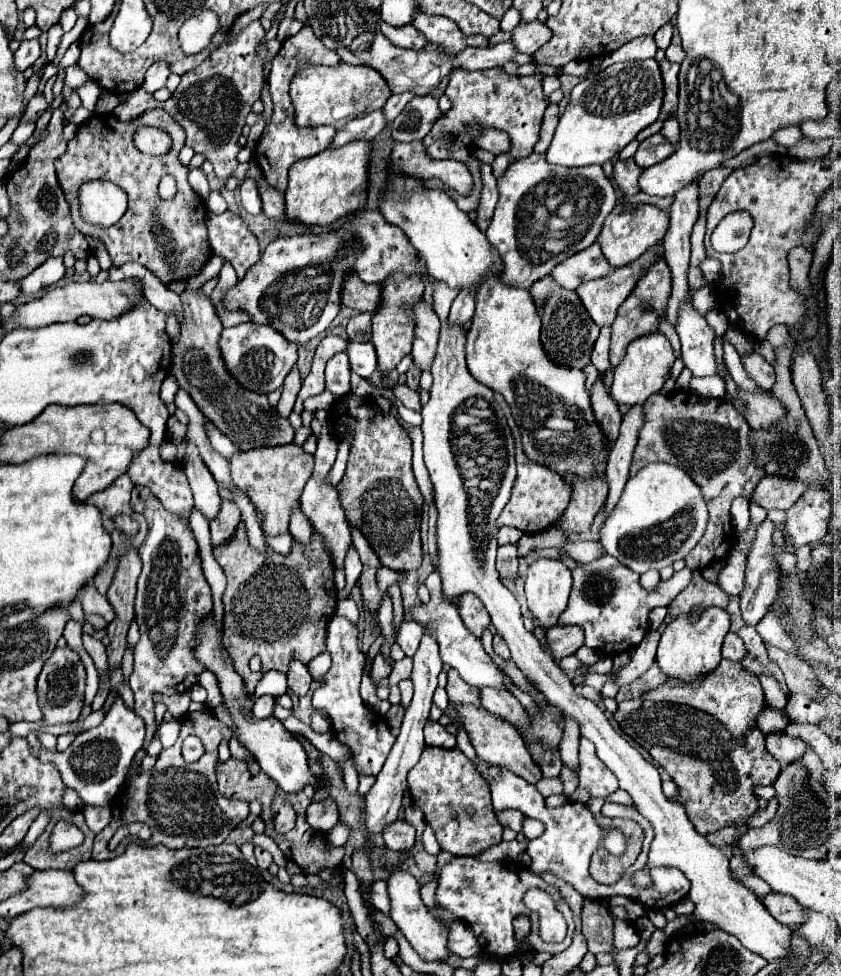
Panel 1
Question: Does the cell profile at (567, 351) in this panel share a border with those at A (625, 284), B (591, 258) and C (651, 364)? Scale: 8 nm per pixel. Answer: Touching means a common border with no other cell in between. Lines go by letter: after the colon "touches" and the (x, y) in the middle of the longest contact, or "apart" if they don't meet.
A: touches (586, 310)
B: touches (560, 284)
C: apart

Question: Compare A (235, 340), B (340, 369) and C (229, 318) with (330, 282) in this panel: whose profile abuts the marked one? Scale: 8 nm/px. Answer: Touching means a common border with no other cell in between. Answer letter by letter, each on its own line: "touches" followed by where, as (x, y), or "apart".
A: touches (276, 331)
B: apart
C: touches (236, 310)

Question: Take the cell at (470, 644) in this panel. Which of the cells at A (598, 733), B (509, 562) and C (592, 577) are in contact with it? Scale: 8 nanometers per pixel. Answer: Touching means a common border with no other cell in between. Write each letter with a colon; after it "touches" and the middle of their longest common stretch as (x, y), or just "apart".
A: touches (442, 587)
B: apart
C: apart

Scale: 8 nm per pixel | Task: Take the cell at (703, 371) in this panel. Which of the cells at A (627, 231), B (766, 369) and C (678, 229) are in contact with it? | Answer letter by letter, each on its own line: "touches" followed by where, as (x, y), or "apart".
A: apart
B: apart
C: touches (678, 311)

